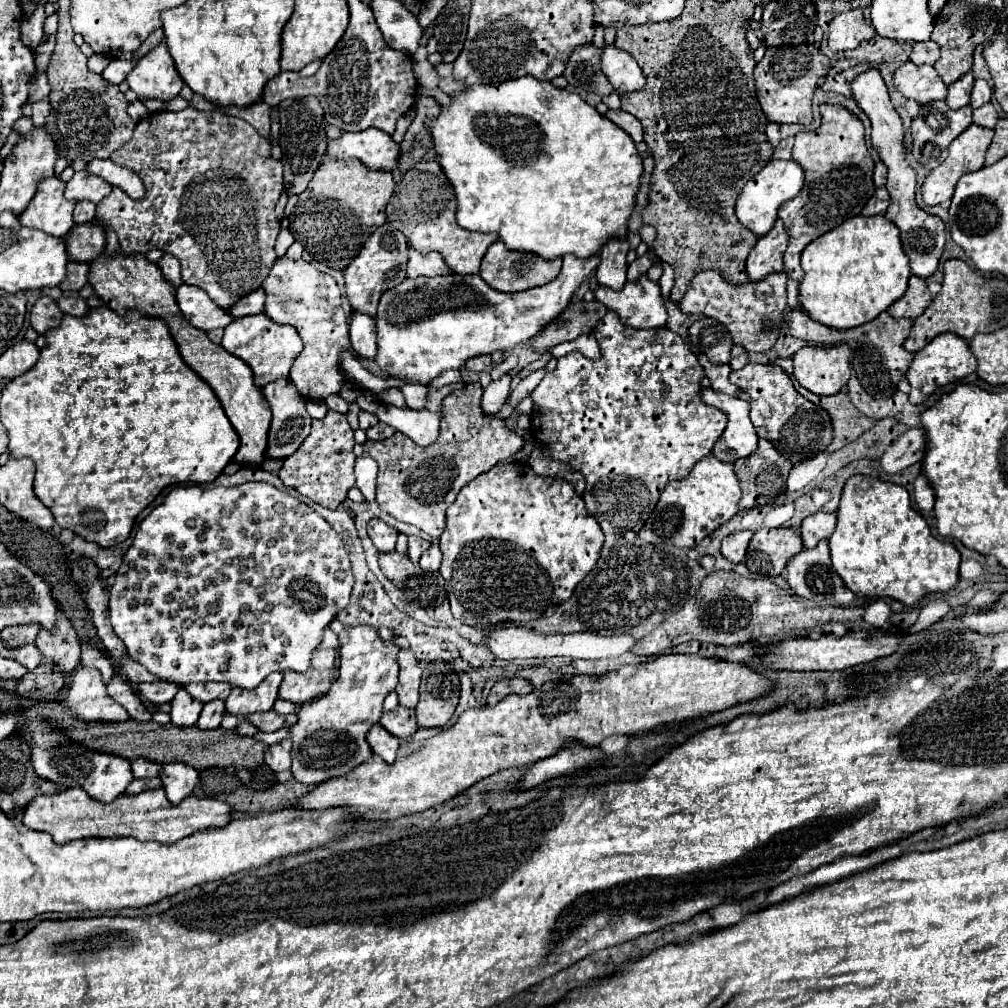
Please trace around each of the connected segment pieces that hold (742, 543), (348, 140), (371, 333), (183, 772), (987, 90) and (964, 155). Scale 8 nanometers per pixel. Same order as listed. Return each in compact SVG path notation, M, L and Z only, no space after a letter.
M737 531L733 535L727 535L721 543L721 555L731 563L743 563L751 537L753 531Z
M365 129L361 133L341 131L337 139L327 139L329 149L325 153L327 159L349 159L355 157L371 169L393 171L397 165L399 145L391 139L391 135L379 129Z
M351 313L349 337L353 351L359 359L375 359L377 343L375 343L375 321L365 317L363 313Z
M167 763L161 773L163 789L171 803L179 803L185 797L193 795L193 789L199 783L199 773L185 763Z
M977 79L975 87L971 91L971 107L979 107L987 101L991 101L991 87L985 79Z
M969 125L957 139L953 139L949 145L947 159L937 169L933 169L927 175L925 183L921 185L921 195L923 195L925 205L939 205L943 201L949 201L953 197L953 189L955 189L957 181L961 179L961 175L977 171L983 167L985 151L987 151L991 139L993 139L993 129L985 129L985 127L977 127L977 125Z

